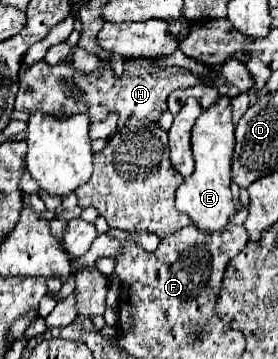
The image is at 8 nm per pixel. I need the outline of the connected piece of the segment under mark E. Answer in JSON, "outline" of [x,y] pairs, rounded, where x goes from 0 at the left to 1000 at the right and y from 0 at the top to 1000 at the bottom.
{"outline":[[[791,267],[748,306],[719,318],[691,357],[691,423],[705,474],[698,490],[676,490],[655,518],[633,529],[633,579],[669,591],[683,613],[734,646],[806,641],[820,607],[849,596],[835,540],[827,540],[827,468],[842,423],[842,340],[827,306],[827,273]]]}

